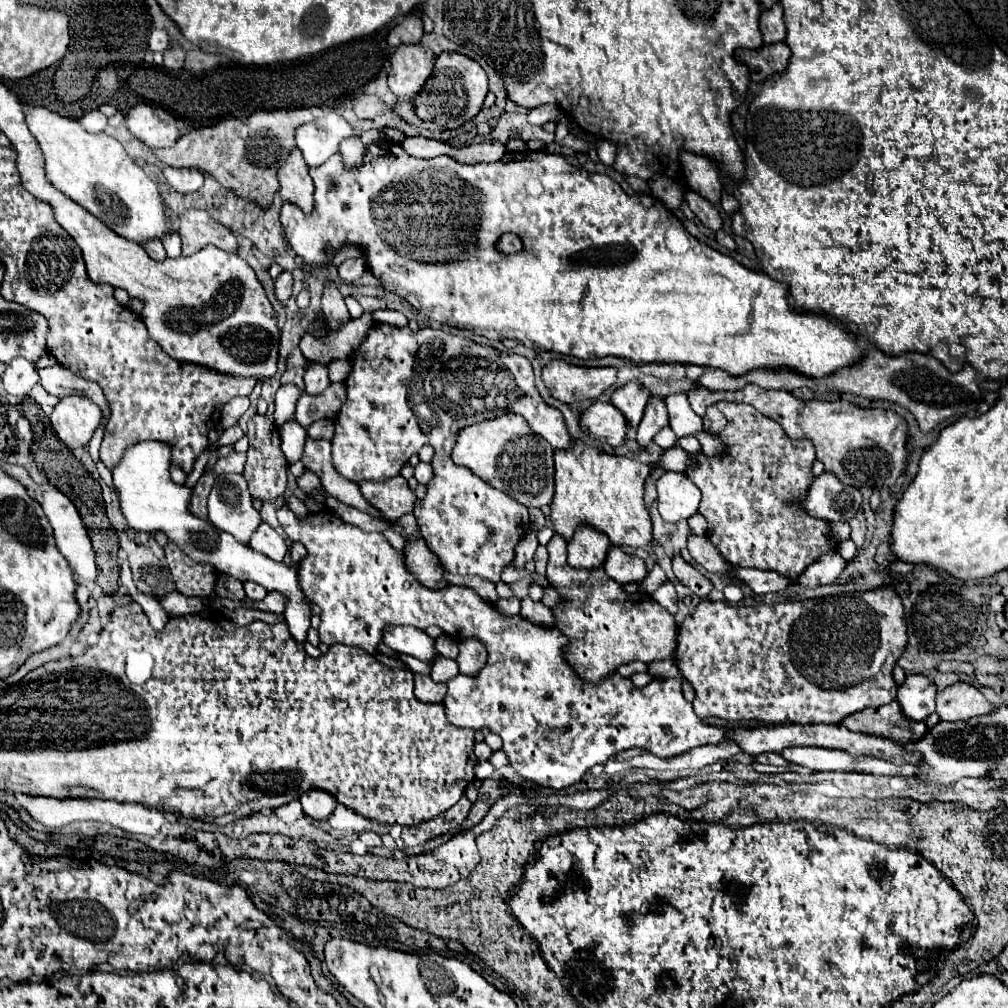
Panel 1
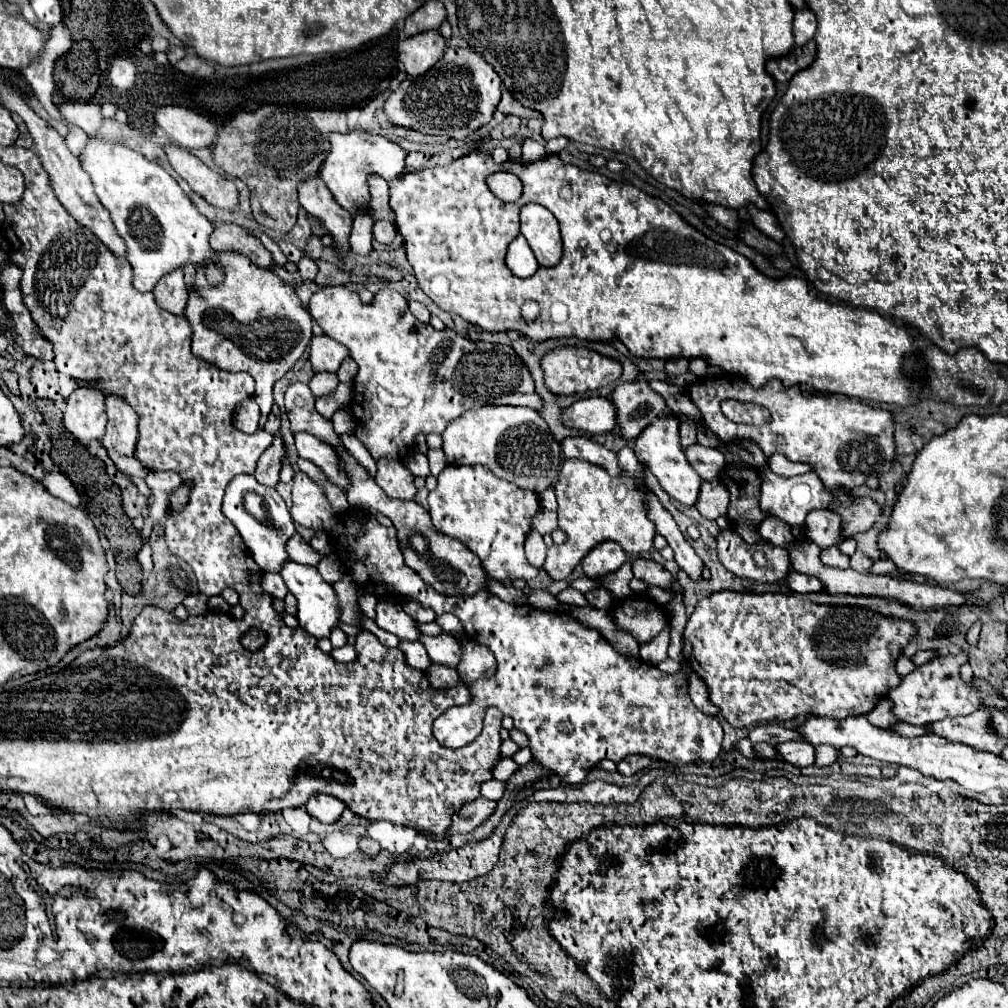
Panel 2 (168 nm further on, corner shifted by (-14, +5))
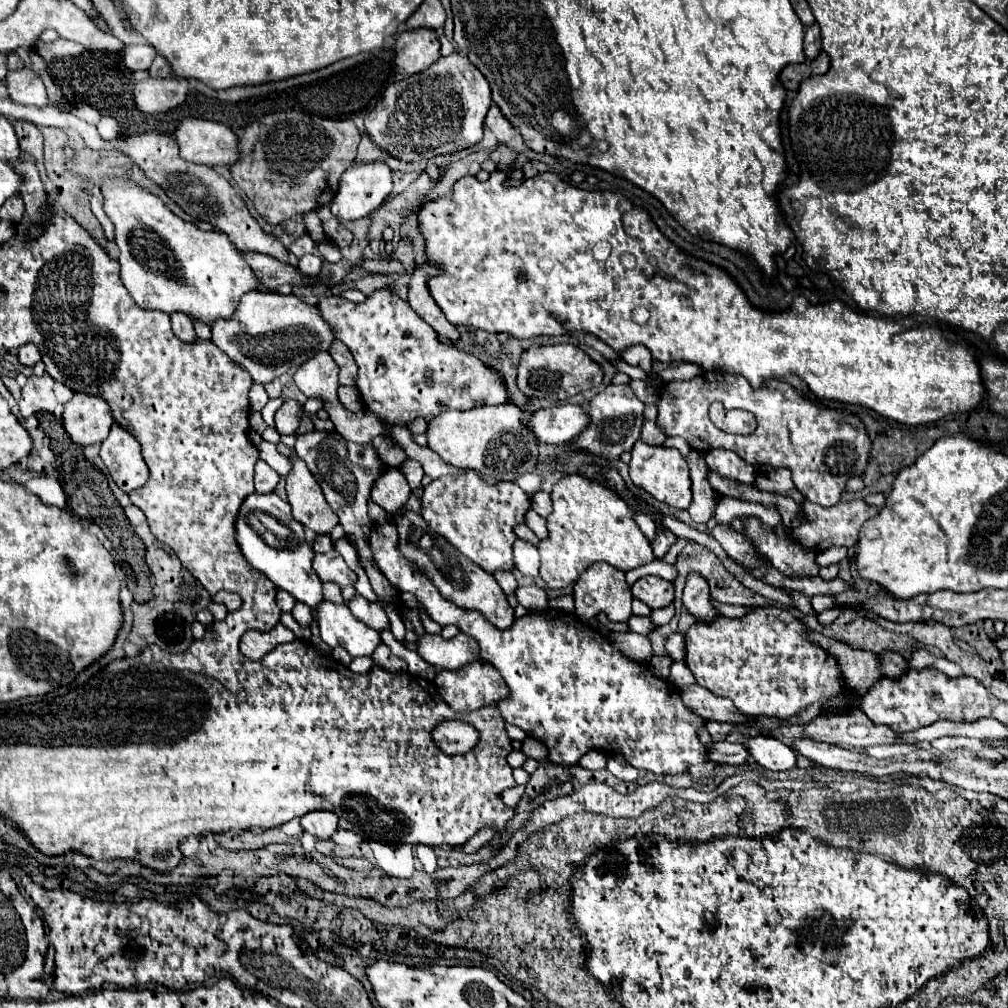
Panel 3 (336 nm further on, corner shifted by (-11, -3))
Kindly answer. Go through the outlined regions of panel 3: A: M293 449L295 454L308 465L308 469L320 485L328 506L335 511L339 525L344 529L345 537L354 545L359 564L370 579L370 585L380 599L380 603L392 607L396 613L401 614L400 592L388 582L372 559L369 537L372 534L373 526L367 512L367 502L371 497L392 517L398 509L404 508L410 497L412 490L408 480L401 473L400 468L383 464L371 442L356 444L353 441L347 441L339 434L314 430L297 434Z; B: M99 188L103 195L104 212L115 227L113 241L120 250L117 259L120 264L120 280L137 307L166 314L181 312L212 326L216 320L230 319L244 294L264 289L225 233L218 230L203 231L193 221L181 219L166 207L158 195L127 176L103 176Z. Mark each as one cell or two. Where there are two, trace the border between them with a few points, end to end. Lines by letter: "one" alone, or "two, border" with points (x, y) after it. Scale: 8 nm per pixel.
A: two, border (384, 465), (373, 481), (369, 492), (370, 496)
B: one

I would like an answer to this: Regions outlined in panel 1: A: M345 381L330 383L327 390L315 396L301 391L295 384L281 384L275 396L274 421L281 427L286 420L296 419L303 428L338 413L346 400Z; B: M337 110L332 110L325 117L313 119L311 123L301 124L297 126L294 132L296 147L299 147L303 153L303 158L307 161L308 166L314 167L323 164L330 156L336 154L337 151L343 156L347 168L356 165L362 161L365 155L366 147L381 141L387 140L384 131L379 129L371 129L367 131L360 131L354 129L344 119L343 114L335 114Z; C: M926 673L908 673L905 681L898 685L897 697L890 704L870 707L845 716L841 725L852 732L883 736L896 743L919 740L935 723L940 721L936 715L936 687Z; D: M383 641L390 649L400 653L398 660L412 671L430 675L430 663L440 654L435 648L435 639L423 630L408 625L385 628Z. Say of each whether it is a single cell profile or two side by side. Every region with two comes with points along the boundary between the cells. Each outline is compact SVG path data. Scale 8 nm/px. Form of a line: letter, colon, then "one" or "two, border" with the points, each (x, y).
A: two, border (303, 392), (293, 409), (294, 418)
B: two, border (365, 147), (356, 135), (351, 135), (338, 145), (338, 150)
C: two, border (896, 698), (900, 709), (913, 720), (918, 721), (934, 714)
D: two, border (400, 654), (412, 655), (429, 663)

